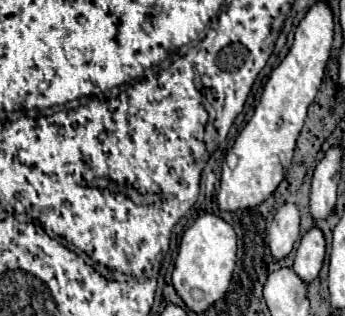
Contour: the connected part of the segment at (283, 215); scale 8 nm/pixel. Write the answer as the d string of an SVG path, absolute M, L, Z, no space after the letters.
M284 204L274 216L274 222L270 226L270 250L274 260L284 260L292 250L294 244L300 238L300 214L294 204Z

